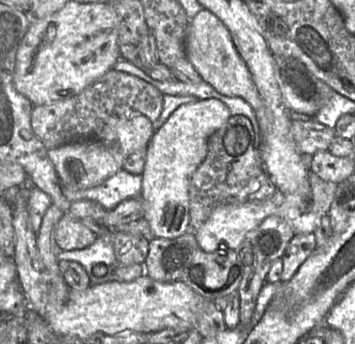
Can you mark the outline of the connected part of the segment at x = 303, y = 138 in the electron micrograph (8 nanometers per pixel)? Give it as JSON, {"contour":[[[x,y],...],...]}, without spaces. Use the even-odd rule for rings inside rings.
{"contour":[[[314,119],[309,121],[292,120],[291,134],[300,153],[309,159],[319,151],[328,150],[335,138],[335,129],[320,124]]]}

